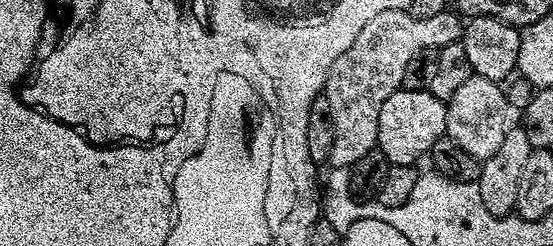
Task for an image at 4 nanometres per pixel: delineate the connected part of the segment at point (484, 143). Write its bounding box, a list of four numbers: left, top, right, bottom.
[446,74,512,162]

